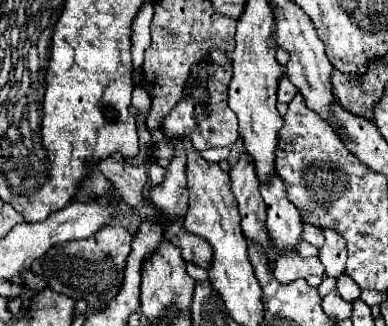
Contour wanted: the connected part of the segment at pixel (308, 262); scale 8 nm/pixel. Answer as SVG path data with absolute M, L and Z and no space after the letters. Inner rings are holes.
M279 252L273 276L281 284L291 284L291 282L295 282L299 278L307 278L309 274L323 276L323 272L325 272L325 268L321 266L319 258L299 258L297 254L281 256L281 252Z

